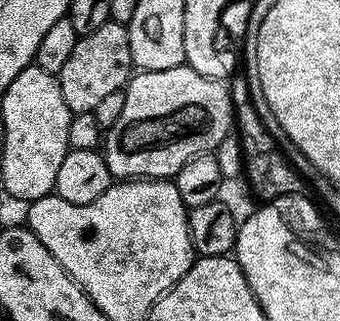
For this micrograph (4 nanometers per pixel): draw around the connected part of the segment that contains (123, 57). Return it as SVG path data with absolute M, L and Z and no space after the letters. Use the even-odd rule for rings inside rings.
M109 21L102 25L102 29L94 29L94 33L77 38L74 53L70 53L70 58L66 60L66 65L62 65L58 76L62 101L66 101L73 115L81 115L87 111L95 113L99 103L109 93L121 90L133 74L127 26Z

